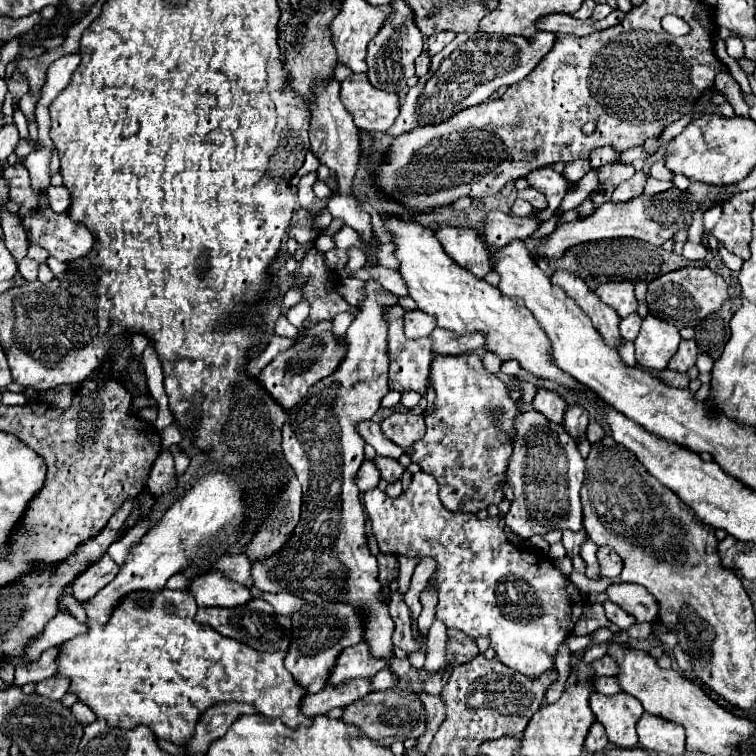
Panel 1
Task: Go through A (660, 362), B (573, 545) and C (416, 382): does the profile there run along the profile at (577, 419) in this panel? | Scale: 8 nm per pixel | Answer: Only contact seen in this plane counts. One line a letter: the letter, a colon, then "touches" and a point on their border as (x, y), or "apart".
A: apart
B: apart
C: apart

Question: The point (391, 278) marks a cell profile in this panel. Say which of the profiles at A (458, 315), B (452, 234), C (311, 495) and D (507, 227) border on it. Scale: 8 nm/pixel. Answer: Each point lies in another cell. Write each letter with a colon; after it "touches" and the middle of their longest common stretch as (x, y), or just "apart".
A: touches (404, 281)
B: apart
C: touches (384, 287)
D: apart

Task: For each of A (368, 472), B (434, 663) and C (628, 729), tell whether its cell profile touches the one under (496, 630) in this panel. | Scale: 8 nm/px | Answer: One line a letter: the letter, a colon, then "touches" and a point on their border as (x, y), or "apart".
A: touches (369, 489)
B: touches (442, 621)
C: apart

